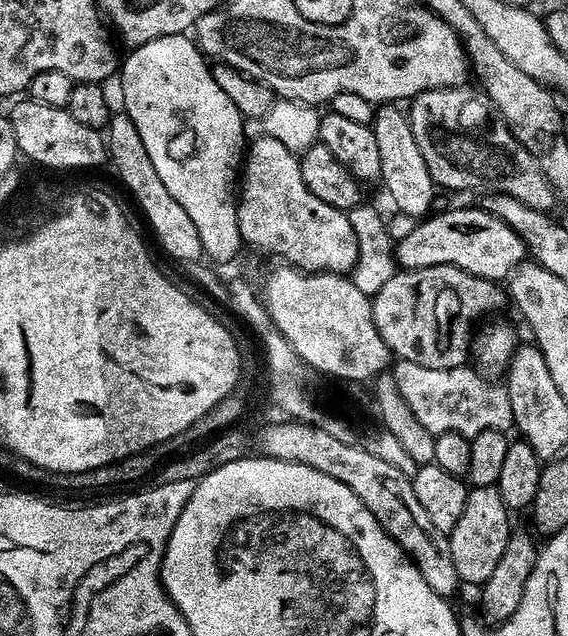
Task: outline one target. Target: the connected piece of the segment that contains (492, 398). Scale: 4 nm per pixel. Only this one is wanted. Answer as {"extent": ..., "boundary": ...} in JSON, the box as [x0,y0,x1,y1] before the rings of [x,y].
{"extent":[391,360,515,438],"boundary":[[[396,360],[391,374],[405,403],[433,436],[457,431],[459,435],[473,438],[485,430],[512,430],[515,421],[506,386],[489,381],[480,370],[477,372],[472,367],[427,368],[408,360]]]}

